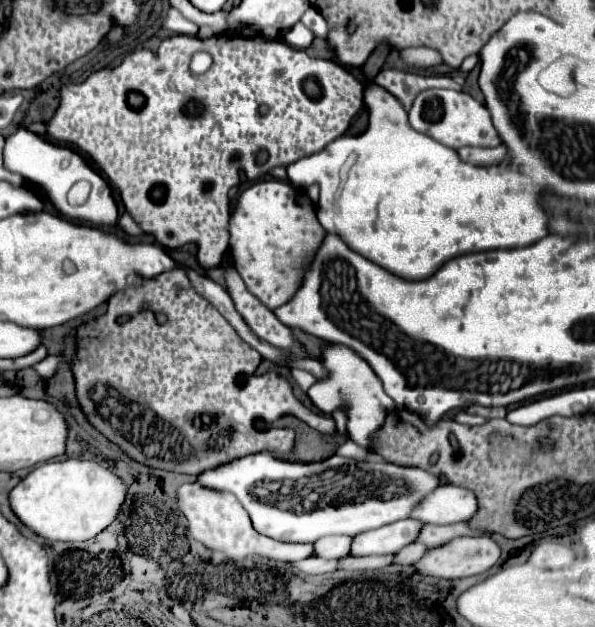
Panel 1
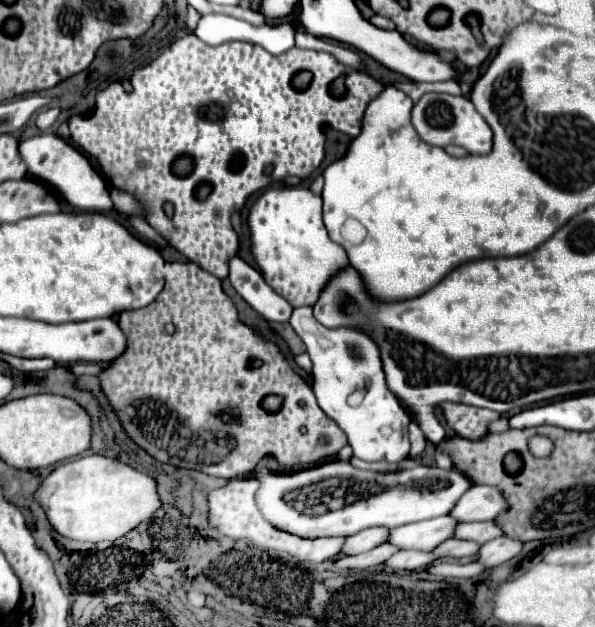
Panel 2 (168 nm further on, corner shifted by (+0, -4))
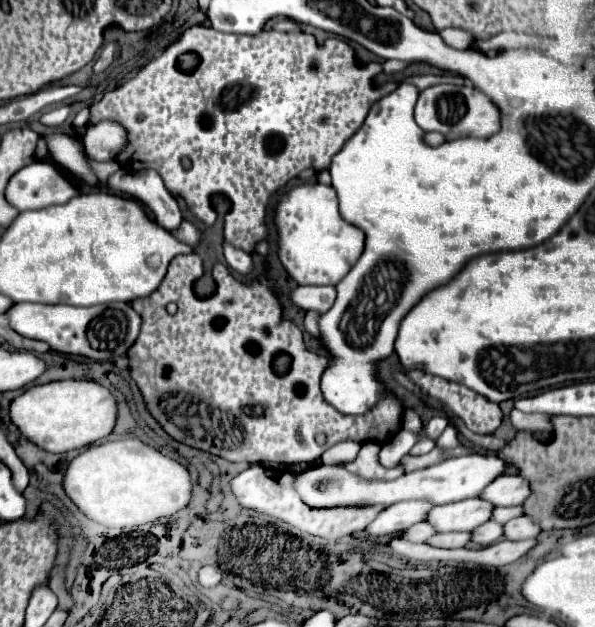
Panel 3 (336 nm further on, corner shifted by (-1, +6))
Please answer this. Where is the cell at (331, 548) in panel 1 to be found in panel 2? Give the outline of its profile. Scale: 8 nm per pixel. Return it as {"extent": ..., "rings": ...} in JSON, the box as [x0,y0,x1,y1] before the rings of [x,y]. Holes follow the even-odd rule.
{"extent":[341,528,389,556],"rings":[[[369,528],[369,530],[361,530],[359,534],[353,534],[349,538],[345,538],[345,546],[341,548],[343,554],[351,556],[351,554],[361,554],[367,552],[379,544],[383,544],[389,536],[387,528]]]}

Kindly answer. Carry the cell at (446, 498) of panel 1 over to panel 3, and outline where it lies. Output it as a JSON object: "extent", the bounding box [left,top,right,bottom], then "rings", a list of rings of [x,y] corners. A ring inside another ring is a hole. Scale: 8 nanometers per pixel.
{"extent":[480,474,530,506],"rings":[[[502,474],[488,484],[480,498],[494,506],[518,506],[530,496],[530,482],[520,474]]]}

